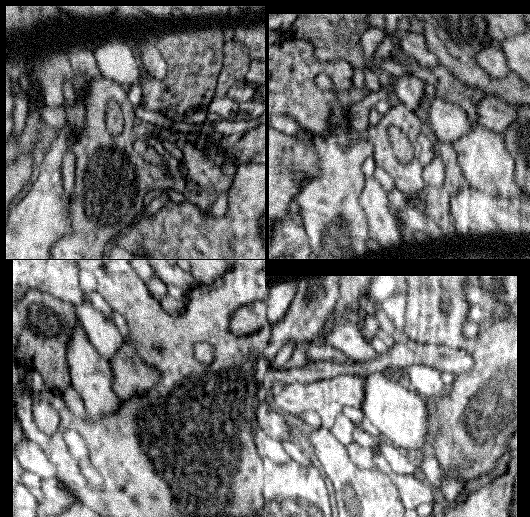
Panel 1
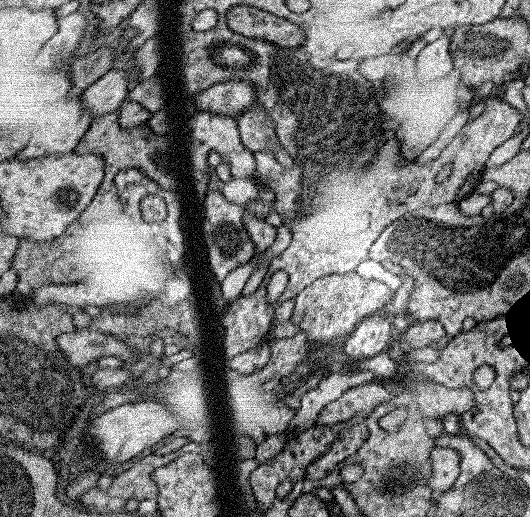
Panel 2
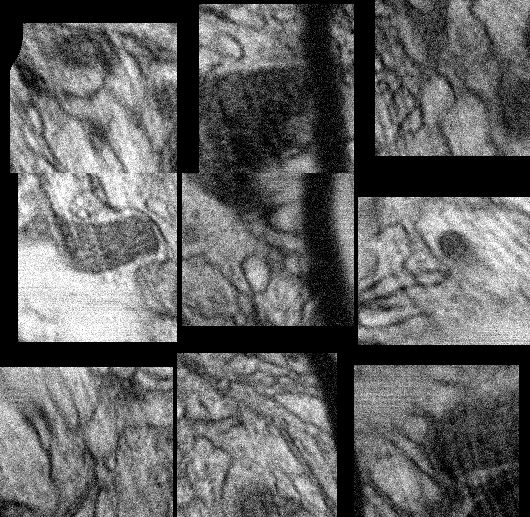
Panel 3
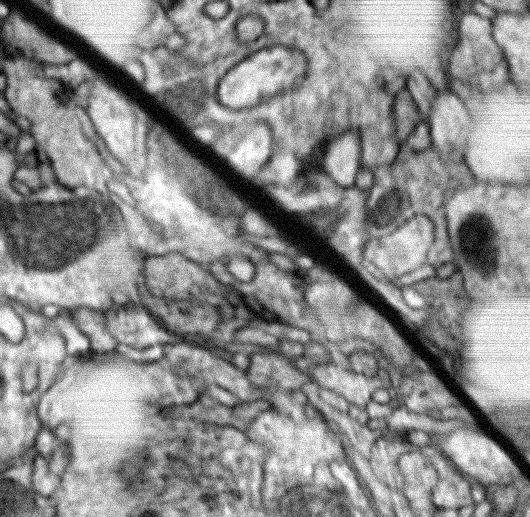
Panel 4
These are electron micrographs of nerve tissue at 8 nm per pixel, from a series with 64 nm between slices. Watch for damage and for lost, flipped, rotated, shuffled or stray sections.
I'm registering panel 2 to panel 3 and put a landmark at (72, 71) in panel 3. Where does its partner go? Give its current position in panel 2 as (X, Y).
(481, 62)

